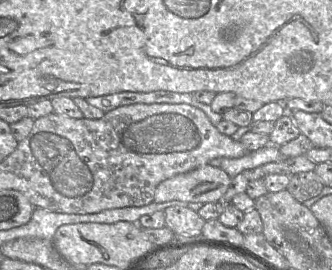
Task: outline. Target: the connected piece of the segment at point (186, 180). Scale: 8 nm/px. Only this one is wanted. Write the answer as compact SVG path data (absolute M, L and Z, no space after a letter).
M207 164L161 182L156 187L154 202L222 202L231 179L222 168Z

